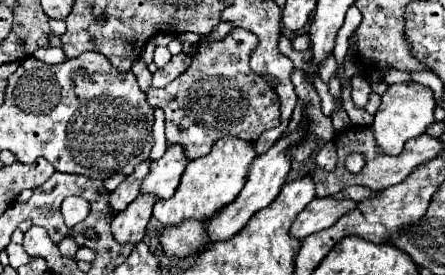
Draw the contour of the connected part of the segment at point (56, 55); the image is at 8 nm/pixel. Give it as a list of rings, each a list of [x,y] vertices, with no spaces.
[[[46,47],[46,49],[38,49],[38,51],[34,53],[34,57],[36,57],[36,59],[40,59],[40,61],[44,61],[44,63],[50,63],[50,65],[66,61],[66,55],[64,55],[64,51],[62,51],[60,47]]]

